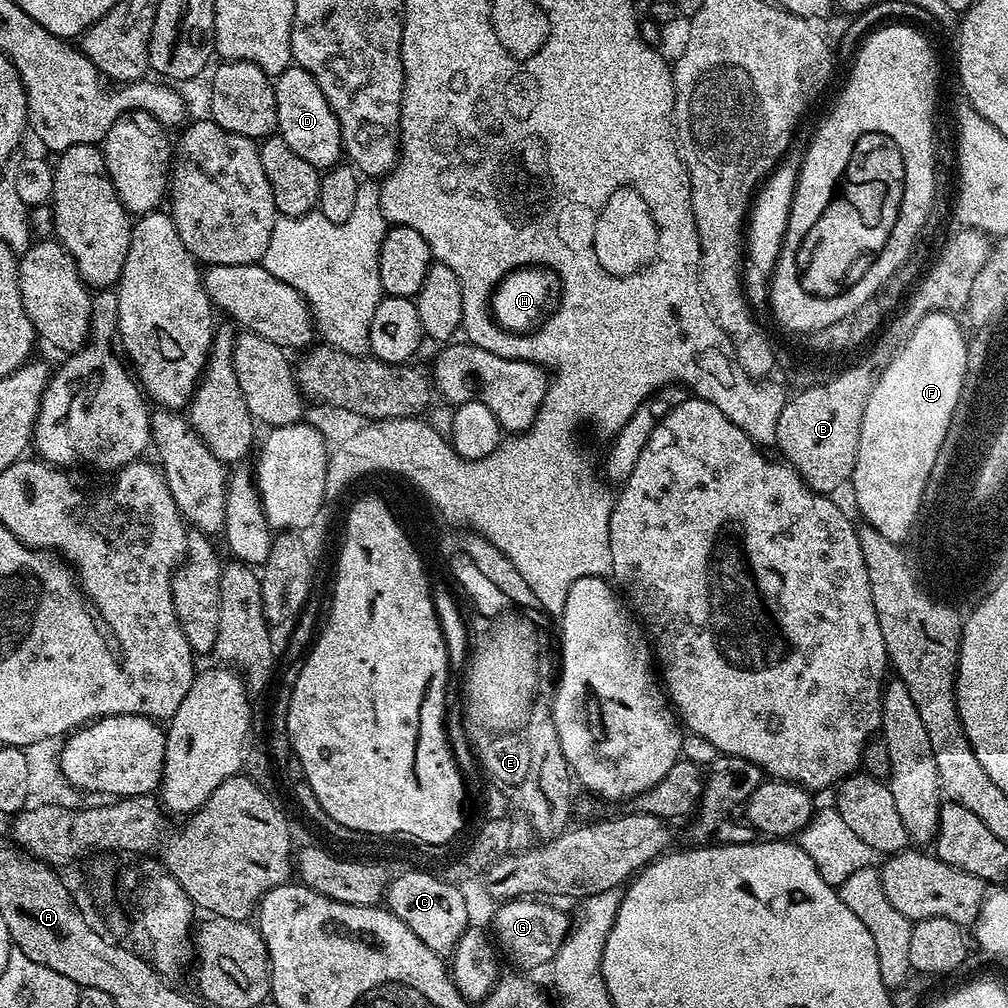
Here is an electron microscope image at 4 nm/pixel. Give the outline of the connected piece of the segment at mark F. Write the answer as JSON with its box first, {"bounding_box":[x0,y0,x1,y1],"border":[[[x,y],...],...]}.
{"bounding_box":[850,311,968,542],"border":[[[951,311],[932,312],[924,316],[922,322],[918,322],[906,343],[877,375],[866,402],[866,410],[862,414],[858,458],[854,462],[850,489],[856,495],[856,504],[864,515],[863,523],[878,530],[882,538],[904,542],[917,527],[916,515],[920,512],[920,503],[926,500],[925,492],[931,470],[942,450],[943,439],[946,438],[947,428],[963,392],[968,372],[968,341],[965,329],[960,329],[959,322],[952,316],[955,315]]]}

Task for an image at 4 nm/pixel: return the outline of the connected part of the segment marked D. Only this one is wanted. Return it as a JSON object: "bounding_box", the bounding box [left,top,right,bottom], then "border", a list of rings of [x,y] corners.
{"bounding_box":[274,66,342,168],"border":[[[289,66],[281,76],[275,77],[274,83],[278,106],[278,135],[284,139],[286,146],[290,146],[290,150],[294,150],[294,154],[298,154],[298,158],[306,158],[306,162],[310,162],[315,168],[335,168],[342,160],[340,127],[318,82],[314,82],[314,78],[306,70]]]}

